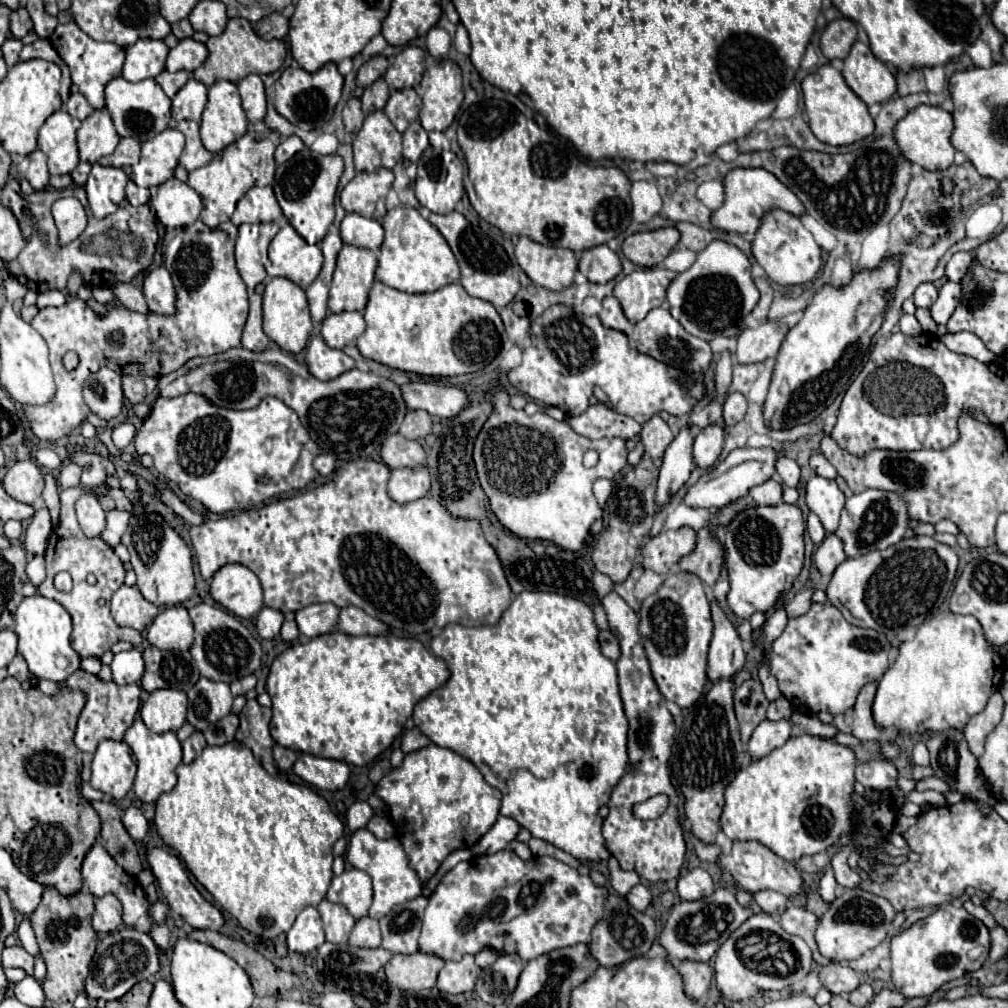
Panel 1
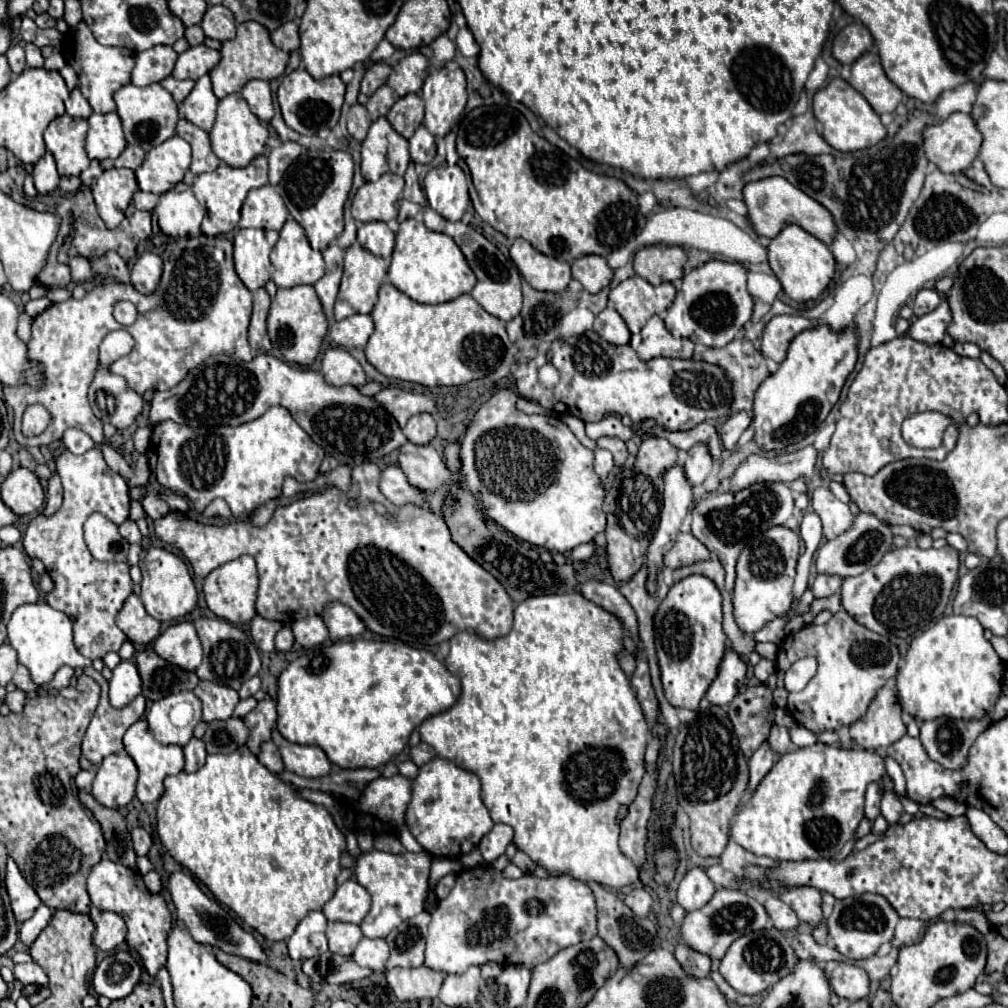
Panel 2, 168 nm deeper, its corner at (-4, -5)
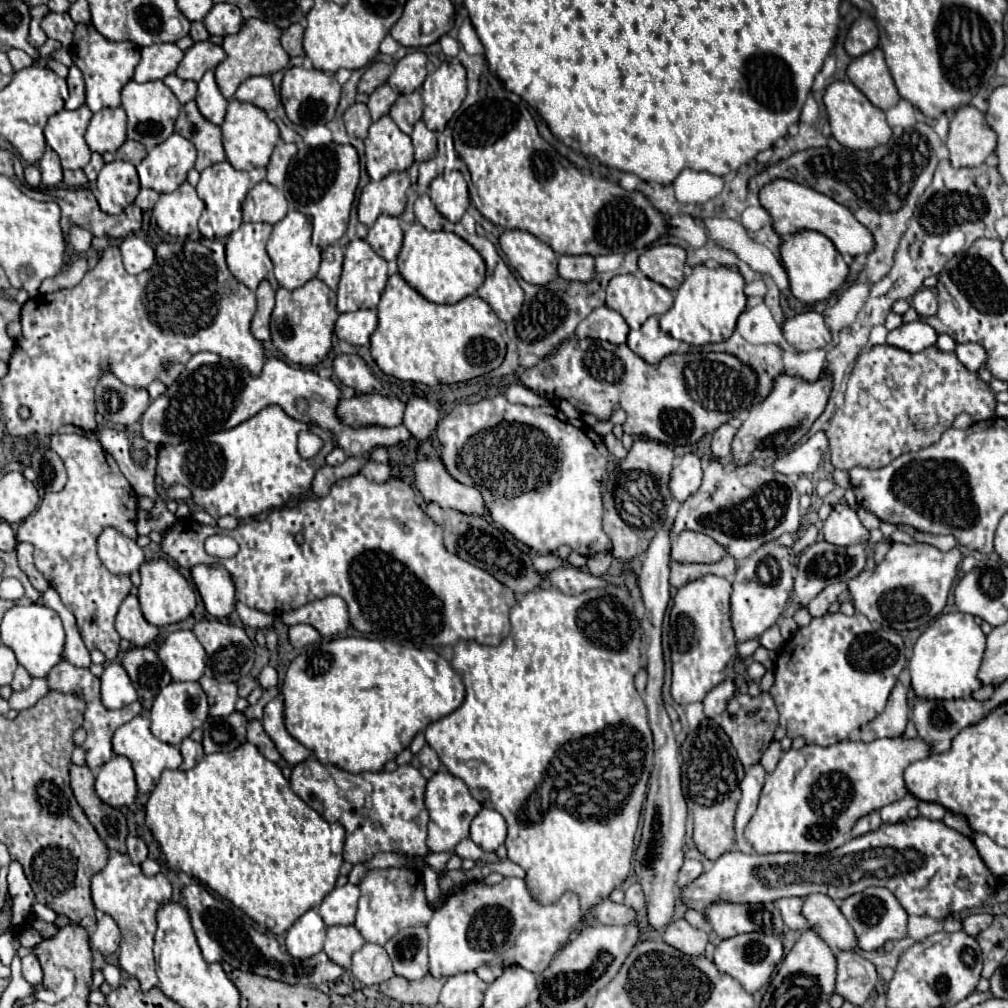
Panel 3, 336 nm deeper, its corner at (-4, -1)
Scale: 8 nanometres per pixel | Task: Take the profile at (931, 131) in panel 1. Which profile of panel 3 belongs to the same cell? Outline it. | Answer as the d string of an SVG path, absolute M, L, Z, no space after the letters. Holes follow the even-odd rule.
M973 105L955 111L949 123L947 149L955 167L979 167L995 151L997 135L987 125L985 115Z

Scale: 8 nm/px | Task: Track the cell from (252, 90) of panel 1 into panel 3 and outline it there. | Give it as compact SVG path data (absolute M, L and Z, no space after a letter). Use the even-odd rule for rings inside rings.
M249 77L247 81L243 81L235 93L235 97L239 101L251 103L263 111L273 111L279 103L279 97L273 89L271 77Z

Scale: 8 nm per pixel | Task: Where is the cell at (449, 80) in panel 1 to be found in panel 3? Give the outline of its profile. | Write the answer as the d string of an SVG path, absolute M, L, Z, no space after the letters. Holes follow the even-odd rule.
M459 59L439 65L427 75L423 87L423 121L431 131L443 131L453 113L461 107L467 95L467 77Z

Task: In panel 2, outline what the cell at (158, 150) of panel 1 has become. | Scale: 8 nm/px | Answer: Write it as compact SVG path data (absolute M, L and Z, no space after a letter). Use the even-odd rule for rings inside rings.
M173 135L165 143L153 147L143 165L135 171L137 183L141 191L149 191L155 195L167 193L179 181L183 181L185 171L191 165L191 145Z

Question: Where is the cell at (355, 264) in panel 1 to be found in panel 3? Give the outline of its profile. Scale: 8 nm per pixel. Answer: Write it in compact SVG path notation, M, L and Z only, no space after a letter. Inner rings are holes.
M357 239L351 241L345 249L345 261L343 261L343 275L337 289L337 311L359 311L359 309L375 309L379 303L379 295L387 283L387 261L379 257L367 241Z

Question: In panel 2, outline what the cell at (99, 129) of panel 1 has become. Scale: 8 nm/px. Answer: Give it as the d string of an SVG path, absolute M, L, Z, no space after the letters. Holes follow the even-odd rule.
M117 113L89 117L89 131L85 141L85 151L89 159L115 159L125 149L125 137L121 129L121 119Z

